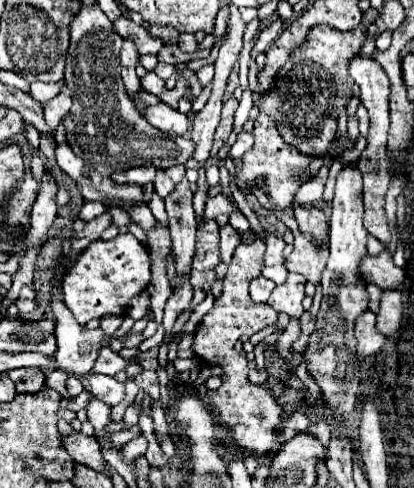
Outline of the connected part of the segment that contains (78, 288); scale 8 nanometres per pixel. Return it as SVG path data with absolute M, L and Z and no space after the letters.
M119 234L113 240L95 240L87 246L73 266L67 270L63 280L63 300L73 312L79 324L93 318L103 318L107 314L123 316L129 302L141 294L151 282L151 254L145 244L141 244L133 234Z

